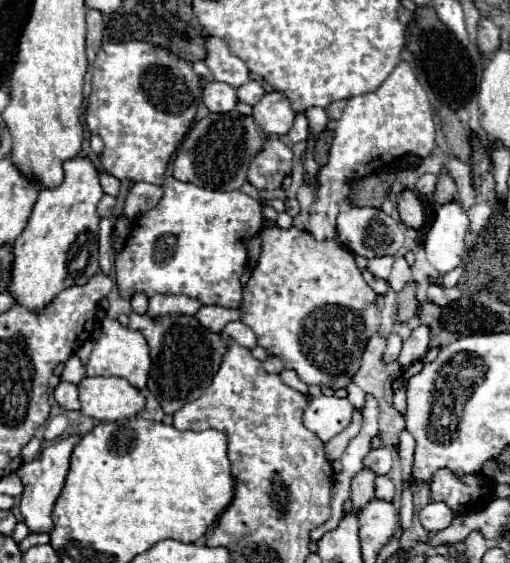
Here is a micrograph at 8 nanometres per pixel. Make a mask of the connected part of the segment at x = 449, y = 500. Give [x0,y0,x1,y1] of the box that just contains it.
[429,470,491,512]

